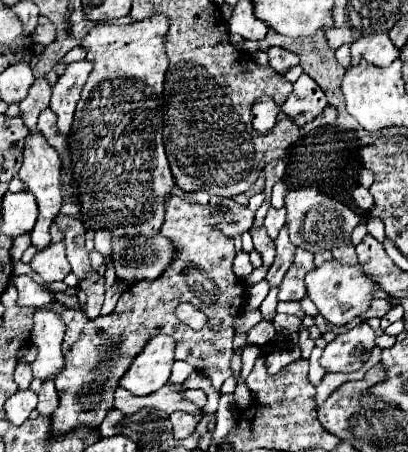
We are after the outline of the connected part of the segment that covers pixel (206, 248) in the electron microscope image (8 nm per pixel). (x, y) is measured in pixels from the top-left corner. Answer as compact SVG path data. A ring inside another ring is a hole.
M171 196L161 226L161 234L167 236L179 250L171 268L153 282L141 280L131 284L121 294L115 310L109 316L89 318L83 310L59 308L67 324L67 332L63 338L65 366L53 380L59 394L59 408L55 410L53 420L55 436L67 434L81 424L97 428L103 422L103 416L115 408L113 392L119 386L119 380L131 366L131 360L141 352L141 344L145 344L151 336L175 336L175 358L197 366L197 370L211 380L217 392L221 384L233 376L233 320L239 316L239 312L243 312L245 288L241 280L237 282L237 276L231 270L235 258L233 240L211 226L209 216L209 206L191 204L183 198ZM179 302L191 302L195 308L205 312L207 326L203 326L199 334L191 334L191 328L175 320L173 310L179 306Z

